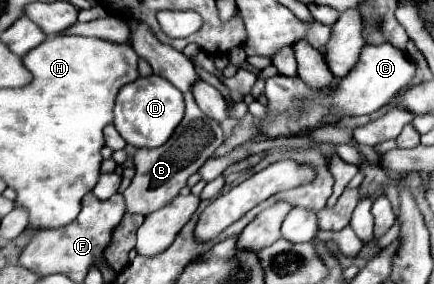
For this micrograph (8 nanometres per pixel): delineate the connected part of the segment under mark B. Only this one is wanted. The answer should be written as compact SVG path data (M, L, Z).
M190 92L184 94L184 100L186 100L186 114L182 118L182 122L178 124L178 128L174 130L172 138L166 144L162 144L160 148L154 148L154 150L142 148L134 154L136 176L132 178L132 184L128 186L128 190L124 192L126 212L148 216L154 210L160 210L162 206L172 202L180 194L180 190L186 186L186 180L194 172L198 172L198 168L208 158L212 158L216 148L224 142L220 124L204 116L204 112L198 108L198 104Z

